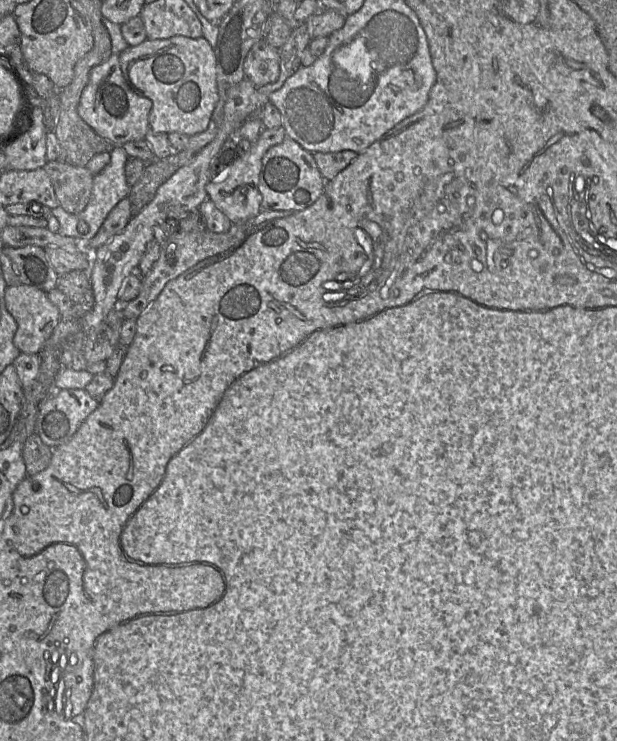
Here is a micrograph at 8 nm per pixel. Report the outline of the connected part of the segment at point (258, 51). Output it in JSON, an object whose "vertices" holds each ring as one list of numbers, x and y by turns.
{"vertices":[[264,40,256,43,249,51,244,62,245,78,256,87,272,84,280,75,280,49]]}

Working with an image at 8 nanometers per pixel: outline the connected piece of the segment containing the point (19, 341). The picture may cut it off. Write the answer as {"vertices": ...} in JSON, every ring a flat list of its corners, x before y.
{"vertices":[[9,285,4,298,7,310,17,322,14,345,21,353,39,354,61,319,58,308,48,299,46,292,31,285]]}

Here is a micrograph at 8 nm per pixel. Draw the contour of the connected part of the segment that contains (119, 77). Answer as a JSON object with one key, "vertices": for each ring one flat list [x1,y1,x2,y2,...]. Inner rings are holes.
{"vertices":[[112,54,104,63,92,69,89,81,78,104,79,116,101,137,115,146,130,141,145,139,149,130,149,114,153,103,146,97,139,97,126,84,119,55]]}

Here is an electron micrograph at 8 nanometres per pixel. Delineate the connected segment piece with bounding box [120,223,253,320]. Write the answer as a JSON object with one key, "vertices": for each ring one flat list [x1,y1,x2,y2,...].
{"vertices":[[250,223,235,225,225,233,214,233,205,229,203,231,175,232,160,244,160,254,151,269,142,277,141,291,133,300,120,304,122,313,126,319,137,319,149,305,158,297,165,285,184,273,200,261,226,252,235,246,253,226]]}

